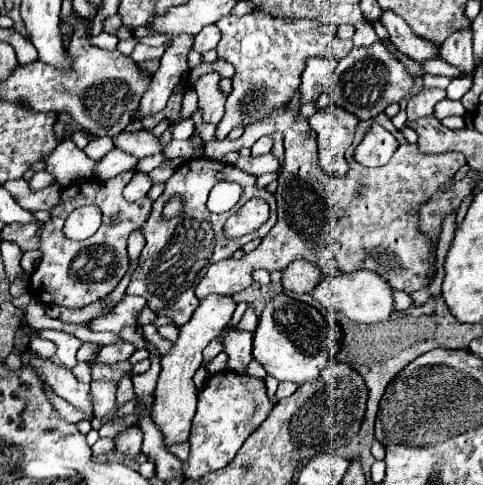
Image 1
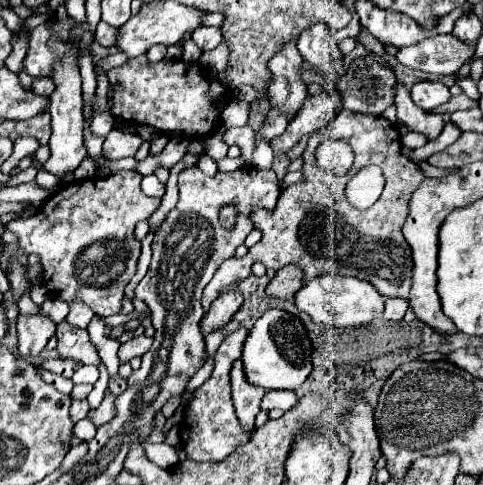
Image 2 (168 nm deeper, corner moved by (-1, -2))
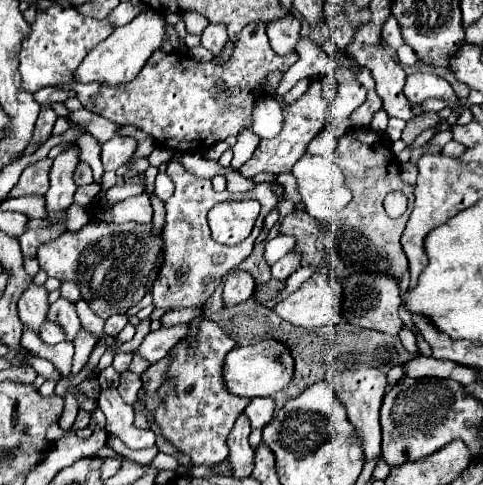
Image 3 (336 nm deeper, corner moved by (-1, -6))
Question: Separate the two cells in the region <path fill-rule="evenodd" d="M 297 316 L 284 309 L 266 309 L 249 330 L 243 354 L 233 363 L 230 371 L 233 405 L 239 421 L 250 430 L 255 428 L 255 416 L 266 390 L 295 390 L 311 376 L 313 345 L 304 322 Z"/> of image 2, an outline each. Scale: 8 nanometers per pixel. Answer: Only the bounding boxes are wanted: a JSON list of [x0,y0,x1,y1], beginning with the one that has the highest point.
[[241,308,313,390],[230,358,266,430]]

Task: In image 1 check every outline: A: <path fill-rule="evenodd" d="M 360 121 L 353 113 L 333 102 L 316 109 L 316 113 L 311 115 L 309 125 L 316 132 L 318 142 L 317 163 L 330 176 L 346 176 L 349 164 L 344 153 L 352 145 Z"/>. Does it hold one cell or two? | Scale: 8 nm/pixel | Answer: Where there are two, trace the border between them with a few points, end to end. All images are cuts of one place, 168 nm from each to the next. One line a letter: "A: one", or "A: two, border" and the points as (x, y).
A: one

